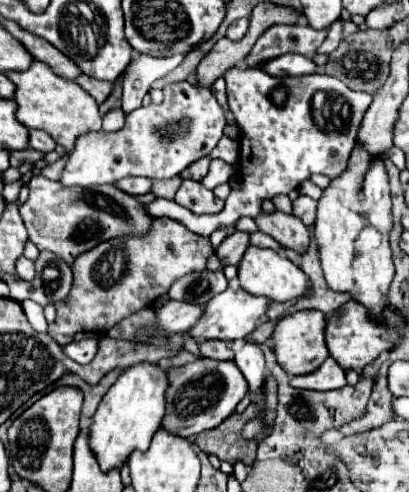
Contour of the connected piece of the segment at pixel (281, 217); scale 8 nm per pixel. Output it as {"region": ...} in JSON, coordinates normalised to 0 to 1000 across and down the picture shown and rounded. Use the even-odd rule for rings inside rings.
{"region":[[[636,435],[626,443],[626,455],[641,472],[675,484],[675,492],[685,492],[694,504],[714,504],[729,516],[743,516],[758,500],[763,472],[753,467],[753,459],[743,459],[743,451],[724,447],[724,439],[714,435]]]}

